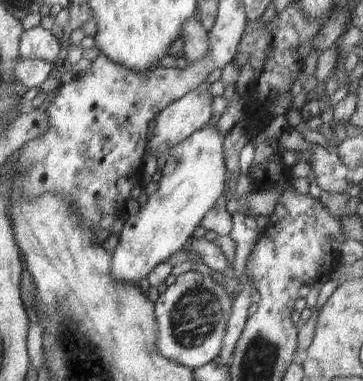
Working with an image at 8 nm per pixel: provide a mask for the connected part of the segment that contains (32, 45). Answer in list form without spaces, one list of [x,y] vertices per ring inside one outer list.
[[[36,26],[24,30],[19,41],[19,57],[22,59],[43,59],[55,66],[61,65],[60,44],[50,30]]]

